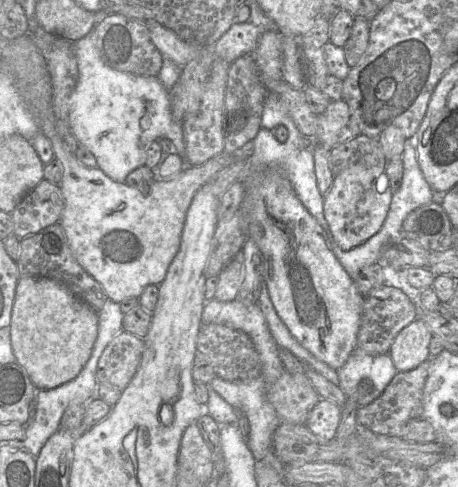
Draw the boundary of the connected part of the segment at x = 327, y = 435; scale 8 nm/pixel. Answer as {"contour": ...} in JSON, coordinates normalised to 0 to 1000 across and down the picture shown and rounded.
{"contour":[[[701,817],[677,844],[666,875],[705,906],[721,906],[734,897],[745,856],[745,836]]]}

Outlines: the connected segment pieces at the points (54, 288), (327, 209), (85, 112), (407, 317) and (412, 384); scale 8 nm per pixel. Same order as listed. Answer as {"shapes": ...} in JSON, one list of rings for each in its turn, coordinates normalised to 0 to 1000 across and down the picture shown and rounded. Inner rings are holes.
{"shapes":[[[[46,567],[35,587],[20,676],[33,739],[57,760],[79,799],[118,799],[162,778],[190,745],[214,686],[214,641],[124,575]]],[[[777,335],[734,359],[705,409],[707,444],[734,501],[760,515],[817,485],[843,450],[856,405],[841,351]]],[[[203,62],[159,88],[159,97],[170,164],[151,201],[153,271],[205,318],[212,343],[249,372],[273,374],[284,353],[317,339],[328,296],[349,283],[369,285],[400,322],[397,257],[378,242],[369,185],[345,158],[299,156],[234,136],[210,97]],[[321,209],[332,211],[332,226],[321,226]]],[[[838,583],[795,606],[779,688],[779,717],[808,729],[849,723],[867,686],[910,653],[910,632],[900,612],[873,589]]],[[[939,737],[902,760],[867,764],[836,807],[777,846],[782,879],[801,879],[821,891],[876,897],[882,875],[900,860],[919,858],[924,799],[934,772]]]]}

